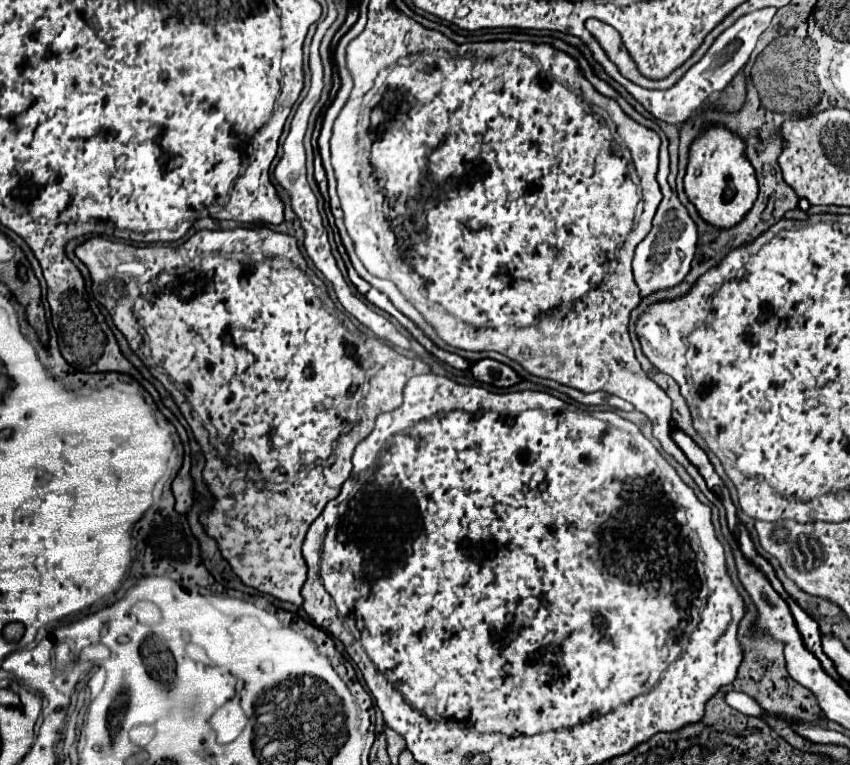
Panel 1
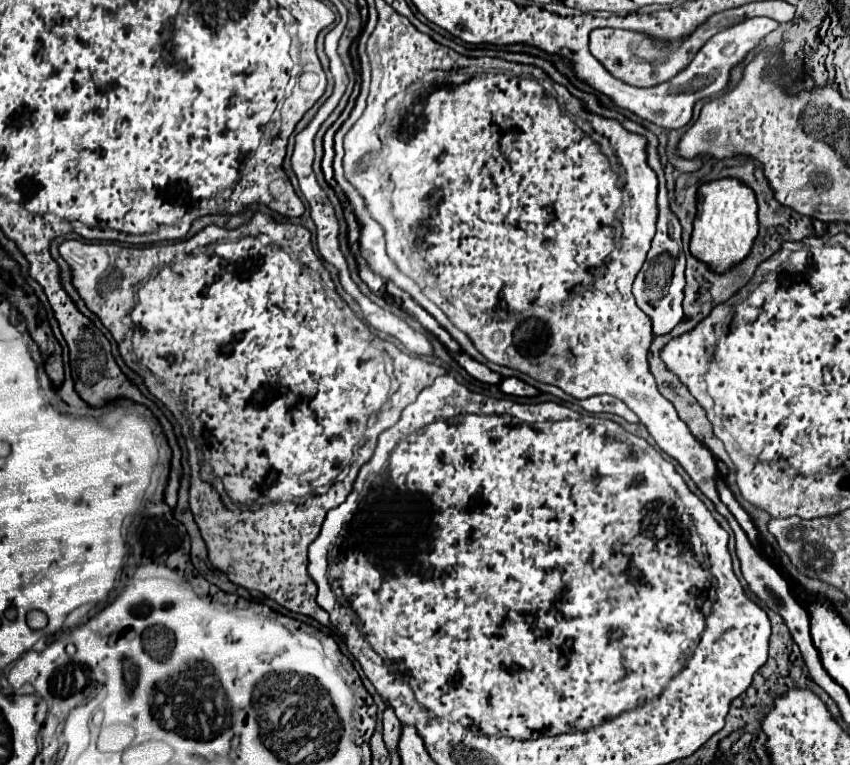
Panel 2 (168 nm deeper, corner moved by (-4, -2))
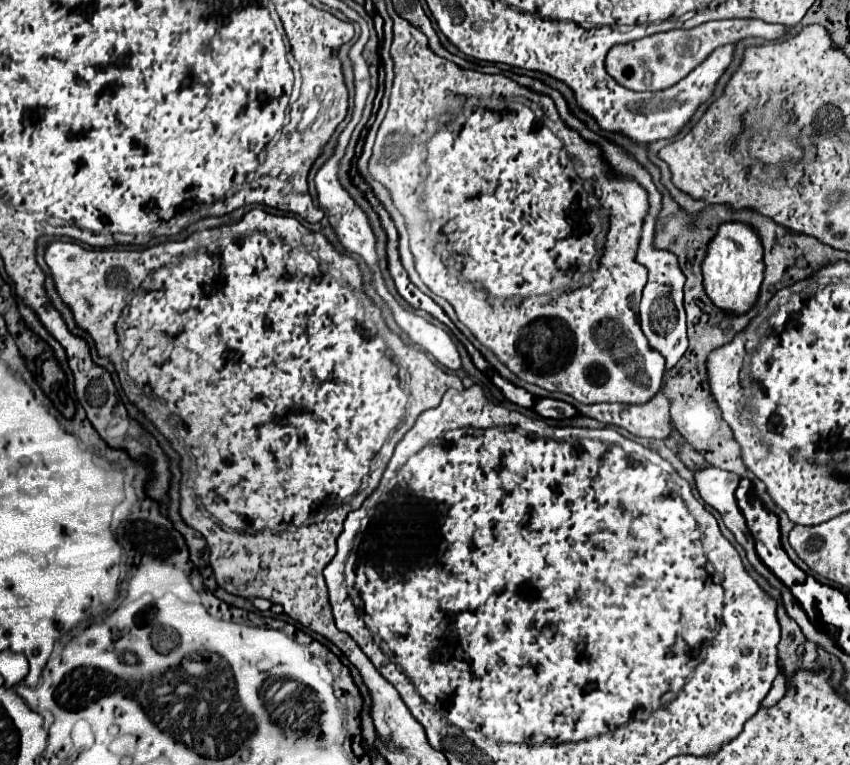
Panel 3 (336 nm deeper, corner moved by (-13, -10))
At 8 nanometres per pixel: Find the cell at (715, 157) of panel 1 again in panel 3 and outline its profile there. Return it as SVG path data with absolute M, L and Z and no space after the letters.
M724 223L718 229L718 235L708 245L708 253L702 263L704 289L710 301L726 315L744 315L758 301L760 285L764 279L762 263L762 245L752 227L742 223Z

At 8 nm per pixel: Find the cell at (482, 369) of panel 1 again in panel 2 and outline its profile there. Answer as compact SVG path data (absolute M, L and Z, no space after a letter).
M503 377L499 383L499 391L505 395L517 395L517 397L533 397L539 393L535 387L531 387L529 383L517 377Z

